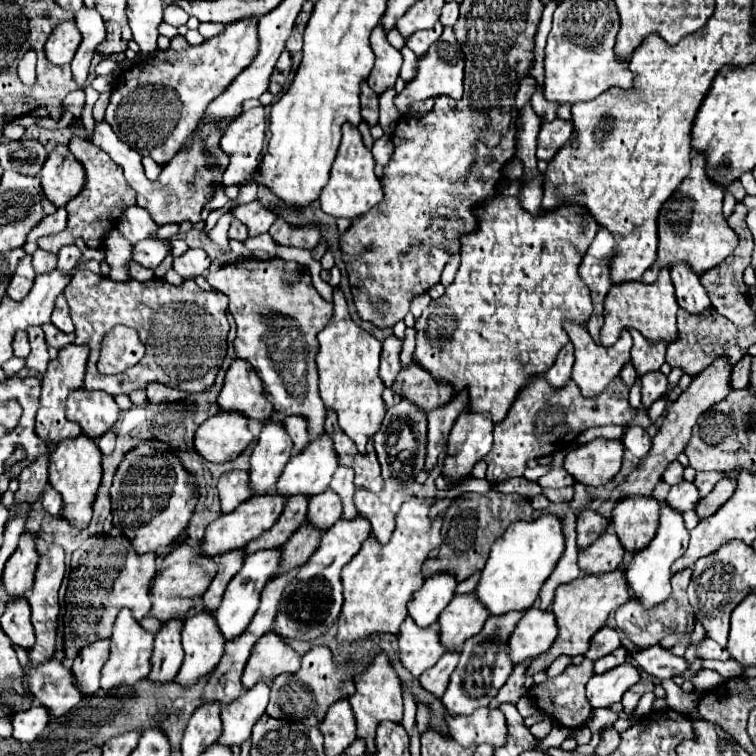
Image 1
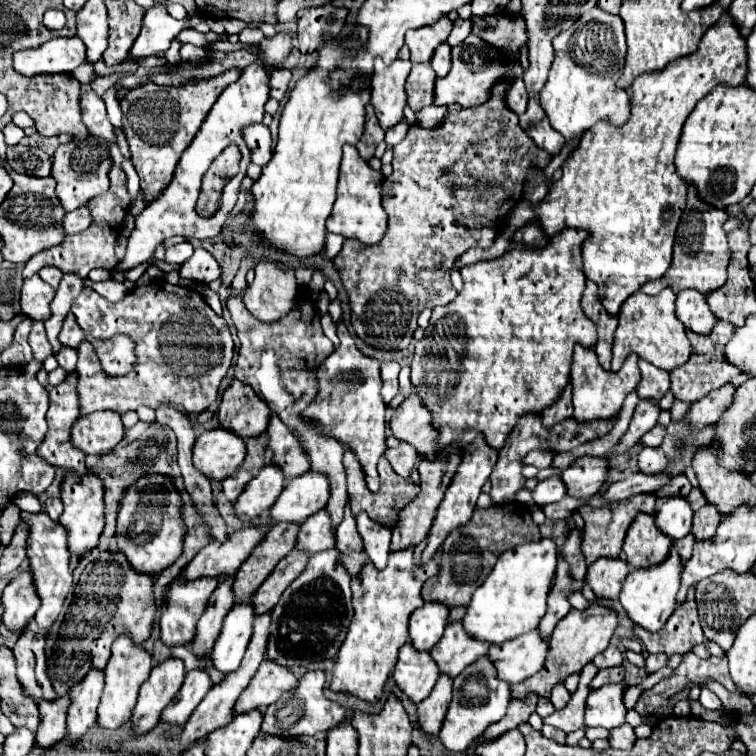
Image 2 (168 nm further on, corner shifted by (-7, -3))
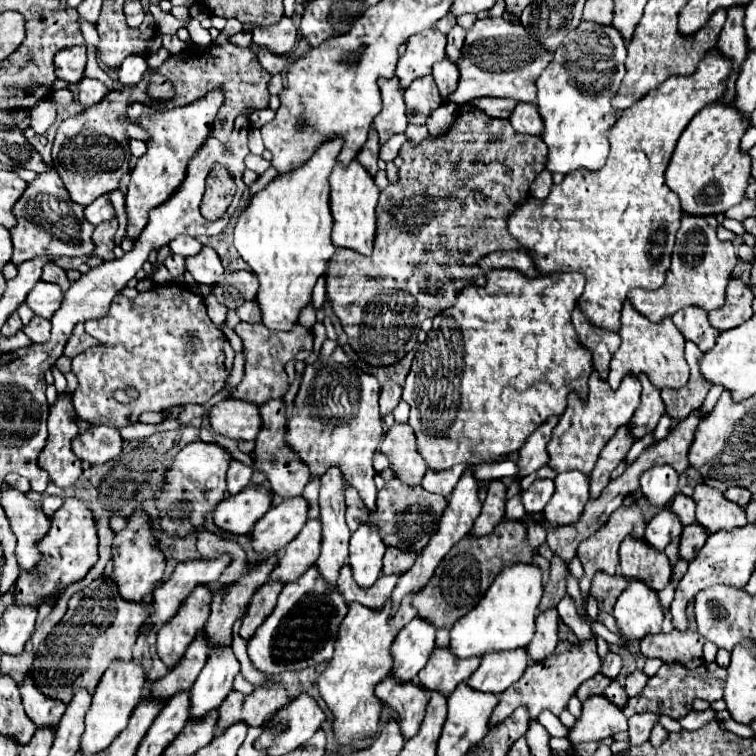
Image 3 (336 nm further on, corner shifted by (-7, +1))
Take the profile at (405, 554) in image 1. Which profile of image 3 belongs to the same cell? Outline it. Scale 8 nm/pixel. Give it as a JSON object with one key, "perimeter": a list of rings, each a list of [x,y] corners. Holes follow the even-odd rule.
{"perimeter":[[[412,595],[404,597],[396,615],[392,615],[390,599],[382,609],[366,609],[358,603],[350,605],[350,611],[338,633],[334,657],[318,679],[320,697],[334,713],[334,731],[340,743],[352,743],[358,737],[370,737],[376,733],[382,701],[374,695],[374,687],[378,681],[382,681],[384,673],[390,673],[392,669],[394,657],[390,653],[390,645],[394,643],[394,637],[414,617],[416,609],[412,609]]]}

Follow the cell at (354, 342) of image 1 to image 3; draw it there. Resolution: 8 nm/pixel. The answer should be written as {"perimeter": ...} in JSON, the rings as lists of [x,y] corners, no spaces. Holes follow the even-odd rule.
{"perimeter":[[[338,347],[330,359],[320,359],[306,367],[286,433],[290,449],[306,461],[312,475],[322,475],[328,467],[338,465],[346,483],[358,489],[368,509],[376,507],[376,471],[372,467],[372,457],[384,433],[378,395],[380,387],[376,377],[358,373],[352,359]]]}

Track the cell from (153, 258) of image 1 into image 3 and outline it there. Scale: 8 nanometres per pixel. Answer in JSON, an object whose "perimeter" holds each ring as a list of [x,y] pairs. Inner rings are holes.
{"perimeter":[[[182,235],[182,237],[176,237],[174,241],[170,241],[170,249],[172,249],[172,253],[176,253],[176,255],[190,257],[190,255],[194,255],[194,253],[200,253],[202,243],[200,243],[198,239],[194,239],[194,237]]]}

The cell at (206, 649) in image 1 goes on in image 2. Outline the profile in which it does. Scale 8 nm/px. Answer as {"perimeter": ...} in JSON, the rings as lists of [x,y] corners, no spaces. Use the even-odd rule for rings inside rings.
{"perimeter":[[[190,671],[182,683],[182,689],[172,699],[172,703],[162,711],[160,721],[168,725],[184,725],[198,703],[206,697],[208,689],[212,687],[210,677],[204,671]]]}

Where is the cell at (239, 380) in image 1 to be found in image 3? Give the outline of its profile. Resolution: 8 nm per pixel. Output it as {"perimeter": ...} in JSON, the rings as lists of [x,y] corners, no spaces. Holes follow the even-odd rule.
{"perimeter":[[[226,397],[224,401],[216,403],[210,409],[208,419],[216,433],[244,441],[252,441],[262,425],[260,407],[256,403],[248,403],[234,397]]]}

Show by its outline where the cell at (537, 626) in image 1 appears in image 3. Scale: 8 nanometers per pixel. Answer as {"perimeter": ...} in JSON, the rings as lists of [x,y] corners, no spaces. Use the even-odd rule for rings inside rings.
{"perimeter":[[[524,647],[512,651],[492,651],[482,657],[480,667],[466,683],[478,691],[502,693],[522,677],[526,665],[530,665],[530,657]]]}

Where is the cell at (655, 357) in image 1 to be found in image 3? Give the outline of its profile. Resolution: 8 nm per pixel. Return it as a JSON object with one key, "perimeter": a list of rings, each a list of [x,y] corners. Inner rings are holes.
{"perimeter":[[[646,373],[638,375],[640,383],[642,383],[642,397],[640,397],[640,405],[634,413],[634,421],[638,421],[638,439],[646,433],[652,433],[666,409],[666,405],[662,403],[660,391],[658,387],[652,385],[652,381],[648,379]]]}

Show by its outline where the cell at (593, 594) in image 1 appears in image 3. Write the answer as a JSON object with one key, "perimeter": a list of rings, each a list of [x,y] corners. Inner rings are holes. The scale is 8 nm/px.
{"perimeter":[[[592,637],[588,641],[580,641],[580,645],[576,645],[576,647],[566,639],[558,641],[558,645],[550,657],[528,665],[526,673],[514,685],[510,685],[502,695],[498,695],[500,703],[498,703],[498,709],[494,709],[494,721],[490,721],[490,725],[504,721],[520,705],[528,707],[530,719],[536,719],[538,713],[544,709],[550,709],[554,715],[558,715],[568,705],[568,699],[576,693],[580,683],[584,683],[586,679],[594,677],[600,671],[600,665],[602,663],[596,653],[596,637]]]}

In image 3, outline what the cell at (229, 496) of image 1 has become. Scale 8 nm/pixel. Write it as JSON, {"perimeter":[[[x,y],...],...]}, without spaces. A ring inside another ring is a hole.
{"perimeter":[[[232,461],[230,463],[230,469],[228,469],[228,493],[230,495],[236,495],[240,489],[244,489],[246,485],[250,485],[250,477],[252,477],[252,469],[238,463],[238,461]]]}

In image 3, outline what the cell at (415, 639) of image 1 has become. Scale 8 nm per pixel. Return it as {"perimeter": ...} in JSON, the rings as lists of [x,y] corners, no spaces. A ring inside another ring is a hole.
{"perimeter":[[[388,673],[386,679],[376,685],[376,695],[398,713],[398,723],[404,737],[414,737],[424,719],[428,691],[422,689],[416,679],[400,681],[398,677],[392,677],[392,673]]]}

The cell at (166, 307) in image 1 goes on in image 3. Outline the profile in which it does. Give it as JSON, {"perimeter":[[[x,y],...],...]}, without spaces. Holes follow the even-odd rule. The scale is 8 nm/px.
{"perimeter":[[[164,285],[164,287],[156,287],[156,289],[152,289],[152,291],[146,291],[144,295],[140,293],[136,299],[128,299],[128,297],[124,297],[124,295],[118,295],[118,297],[112,301],[112,305],[110,305],[110,309],[108,309],[108,313],[106,313],[104,317],[86,321],[84,325],[86,325],[86,333],[92,335],[94,339],[98,339],[100,345],[88,347],[86,351],[82,351],[78,357],[72,359],[72,373],[78,377],[78,389],[72,393],[72,401],[74,401],[76,415],[78,415],[82,421],[90,423],[90,425],[114,425],[114,427],[122,429],[124,425],[130,425],[130,423],[138,421],[138,415],[144,413],[144,411],[158,411],[158,413],[160,413],[160,411],[170,409],[170,407],[174,407],[174,405],[186,405],[186,403],[200,403],[200,405],[202,405],[202,403],[208,403],[214,393],[218,393],[220,389],[224,389],[224,383],[226,383],[224,351],[222,351],[222,347],[224,347],[224,343],[226,343],[226,341],[224,341],[224,333],[222,333],[222,331],[212,323],[212,319],[208,317],[204,299],[202,299],[198,293],[190,291],[188,287],[182,287],[182,285]],[[118,389],[120,389],[120,391],[134,389],[134,391],[138,393],[138,397],[136,397],[136,399],[130,399],[128,405],[126,405],[126,403],[118,403],[118,401],[114,399],[114,391],[118,391]]]}

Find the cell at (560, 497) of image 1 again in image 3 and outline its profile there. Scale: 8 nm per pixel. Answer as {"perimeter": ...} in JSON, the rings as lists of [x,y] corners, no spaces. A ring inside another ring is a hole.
{"perimeter":[[[632,503],[630,507],[624,507],[624,505],[618,507],[618,509],[610,515],[610,519],[606,521],[606,525],[602,525],[602,529],[598,529],[598,533],[594,533],[594,537],[588,537],[586,541],[582,541],[582,545],[578,547],[578,557],[580,557],[580,561],[582,561],[582,565],[584,565],[584,577],[582,577],[582,581],[580,581],[580,589],[582,589],[582,595],[584,595],[584,597],[588,595],[592,575],[594,575],[598,569],[602,569],[602,571],[606,571],[606,573],[616,573],[616,569],[618,569],[618,547],[620,547],[622,539],[624,539],[626,535],[630,535],[630,533],[636,535],[636,537],[642,537],[644,531],[646,531],[646,519],[644,519],[644,515],[642,515],[642,509],[640,509],[636,503]]]}

